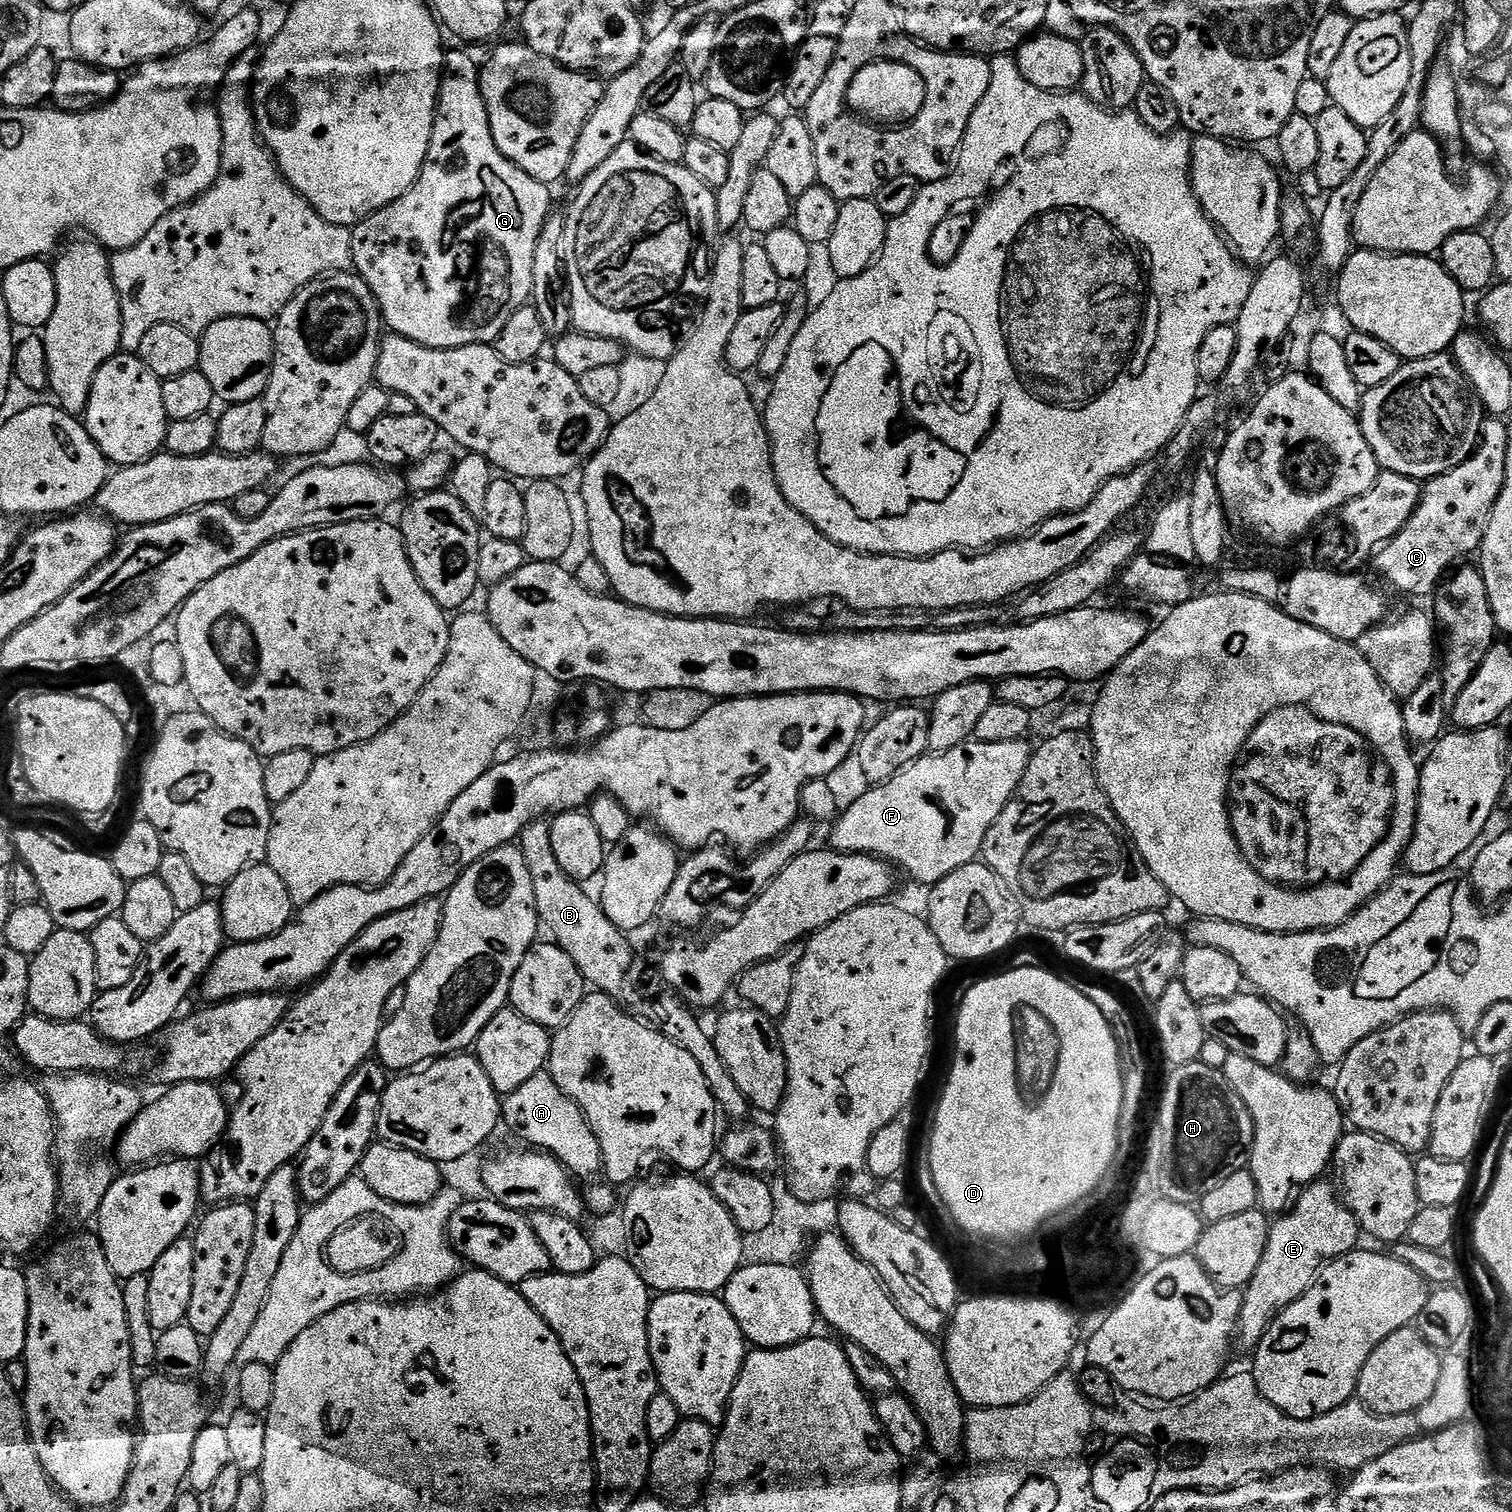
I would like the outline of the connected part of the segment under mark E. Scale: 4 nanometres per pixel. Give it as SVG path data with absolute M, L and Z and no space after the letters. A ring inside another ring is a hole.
M1317 1182L1308 1185L1297 1195L1290 1210L1277 1219L1280 1221L1277 1224L1275 1221L1269 1227L1268 1241L1266 1242L1266 1250L1262 1254L1262 1262L1258 1262L1258 1270L1254 1270L1254 1278L1242 1292L1244 1301L1240 1311L1238 1329L1239 1347L1241 1344L1248 1350L1256 1349L1262 1342L1268 1327L1278 1318L1278 1314L1282 1310L1286 1310L1286 1306L1293 1304L1315 1282L1316 1277L1320 1275L1320 1271L1324 1269L1326 1264L1331 1264L1333 1260L1337 1260L1348 1252L1357 1251L1359 1244L1356 1243L1359 1242L1360 1236L1362 1237L1360 1223L1356 1221L1356 1215L1348 1209L1347 1203L1338 1198L1337 1189L1335 1192L1330 1185L1324 1183Z

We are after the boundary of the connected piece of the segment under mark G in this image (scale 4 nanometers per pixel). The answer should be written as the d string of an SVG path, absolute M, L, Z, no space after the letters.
M449 51L444 58L445 73L440 81L440 100L436 103L436 117L434 118L434 130L430 138L430 150L424 169L420 177L390 206L378 210L372 216L361 220L352 228L352 268L356 275L361 276L370 286L374 298L380 307L380 314L384 317L384 323L395 335L405 336L414 342L418 342L427 348L461 348L471 344L492 344L502 334L502 326L514 318L514 314L520 308L525 307L532 300L532 279L534 278L534 250L538 246L540 231L544 228L550 213L553 211L552 196L549 185L530 178L514 162L510 162L498 150L498 146L492 137L490 130L490 118L486 110L486 102L482 98L482 86L480 85L481 65L468 52Z

